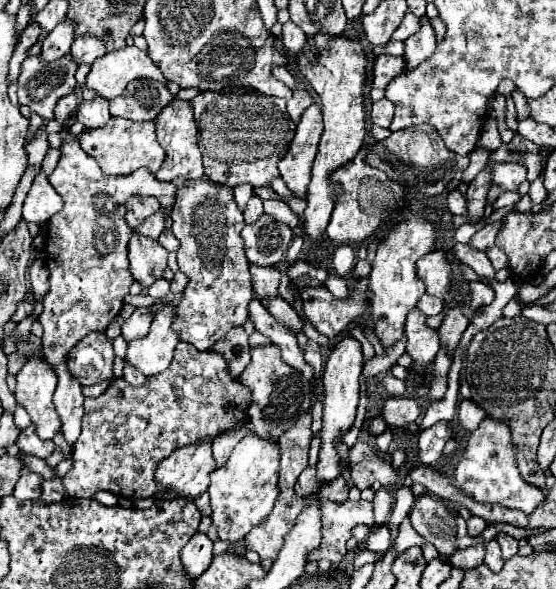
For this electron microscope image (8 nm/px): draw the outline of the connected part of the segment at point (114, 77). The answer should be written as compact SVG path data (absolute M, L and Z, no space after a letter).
M126 46L98 58L86 76L86 86L98 96L112 100L118 98L134 78L154 78L162 84L168 82L144 50Z

